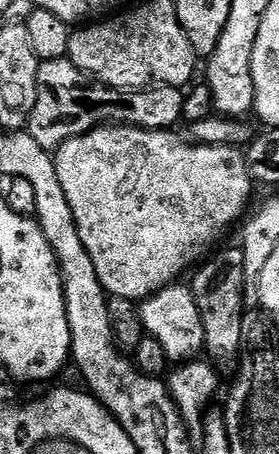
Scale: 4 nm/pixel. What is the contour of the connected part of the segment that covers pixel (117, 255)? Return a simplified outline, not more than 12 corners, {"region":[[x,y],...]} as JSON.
{"region":[[102,124],[53,160],[106,295],[174,285],[241,218],[232,146]]}

